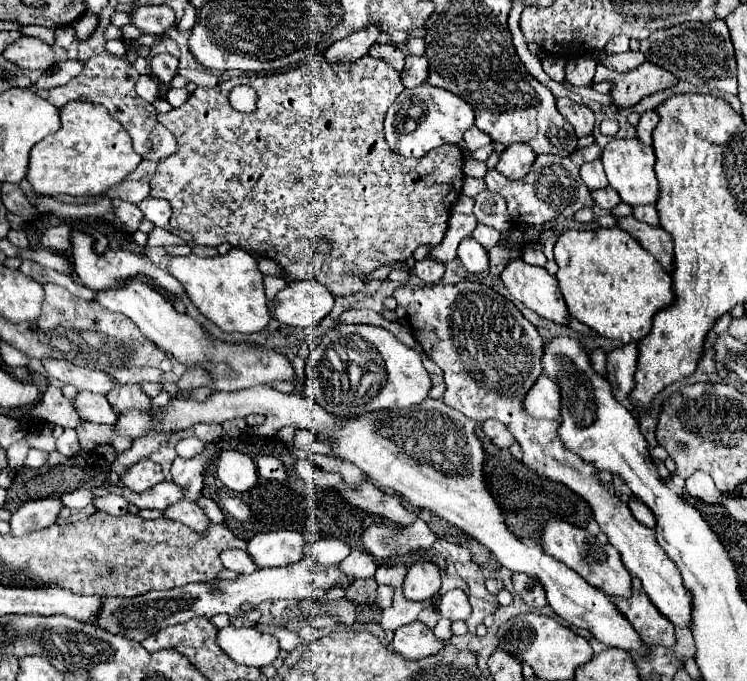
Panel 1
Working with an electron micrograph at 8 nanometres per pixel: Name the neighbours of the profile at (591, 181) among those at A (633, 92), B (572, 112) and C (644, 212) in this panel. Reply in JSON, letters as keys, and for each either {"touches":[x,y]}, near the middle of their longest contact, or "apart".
{"A":"apart","B":"apart","C":"apart"}

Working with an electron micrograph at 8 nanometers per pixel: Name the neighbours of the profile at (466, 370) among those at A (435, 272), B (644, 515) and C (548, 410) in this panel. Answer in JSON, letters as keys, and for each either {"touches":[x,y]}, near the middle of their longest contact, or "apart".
{"A":{"touches":[430,284]},"B":{"touches":[637,519]},"C":{"touches":[531,415]}}

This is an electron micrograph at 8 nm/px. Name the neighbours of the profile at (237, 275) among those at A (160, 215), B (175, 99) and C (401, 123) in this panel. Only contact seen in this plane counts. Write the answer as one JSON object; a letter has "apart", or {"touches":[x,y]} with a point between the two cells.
{"A":"apart","B":"apart","C":"apart"}

